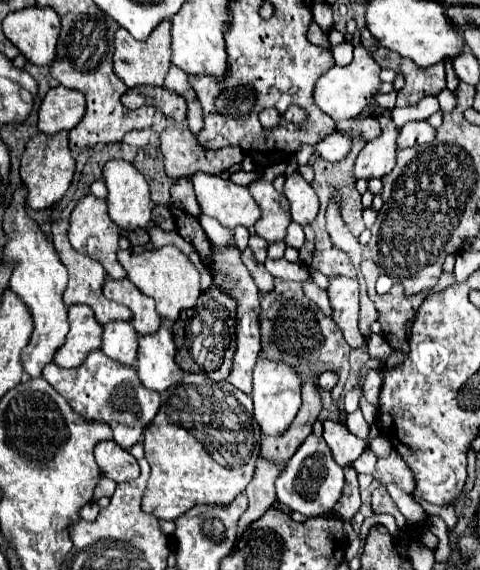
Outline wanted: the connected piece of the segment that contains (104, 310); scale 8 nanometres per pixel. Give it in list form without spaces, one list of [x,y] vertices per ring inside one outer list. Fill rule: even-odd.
[[[62,219],[52,223],[54,249],[56,249],[58,257],[60,257],[60,261],[64,263],[64,267],[68,269],[68,287],[66,287],[66,291],[64,291],[64,303],[66,303],[66,307],[76,305],[76,303],[88,305],[88,307],[94,309],[96,319],[98,319],[98,323],[102,323],[102,325],[106,325],[106,323],[110,323],[110,321],[130,321],[130,317],[132,317],[130,309],[126,309],[124,305],[114,303],[114,301],[110,301],[110,299],[106,299],[106,297],[102,295],[102,285],[106,283],[106,269],[104,269],[98,261],[94,261],[94,259],[90,259],[90,257],[86,257],[86,255],[80,255],[80,253],[76,253],[76,251],[72,249],[72,245],[70,245],[70,241],[68,241],[68,237],[66,237],[68,227],[70,227],[68,221],[62,221]]]

